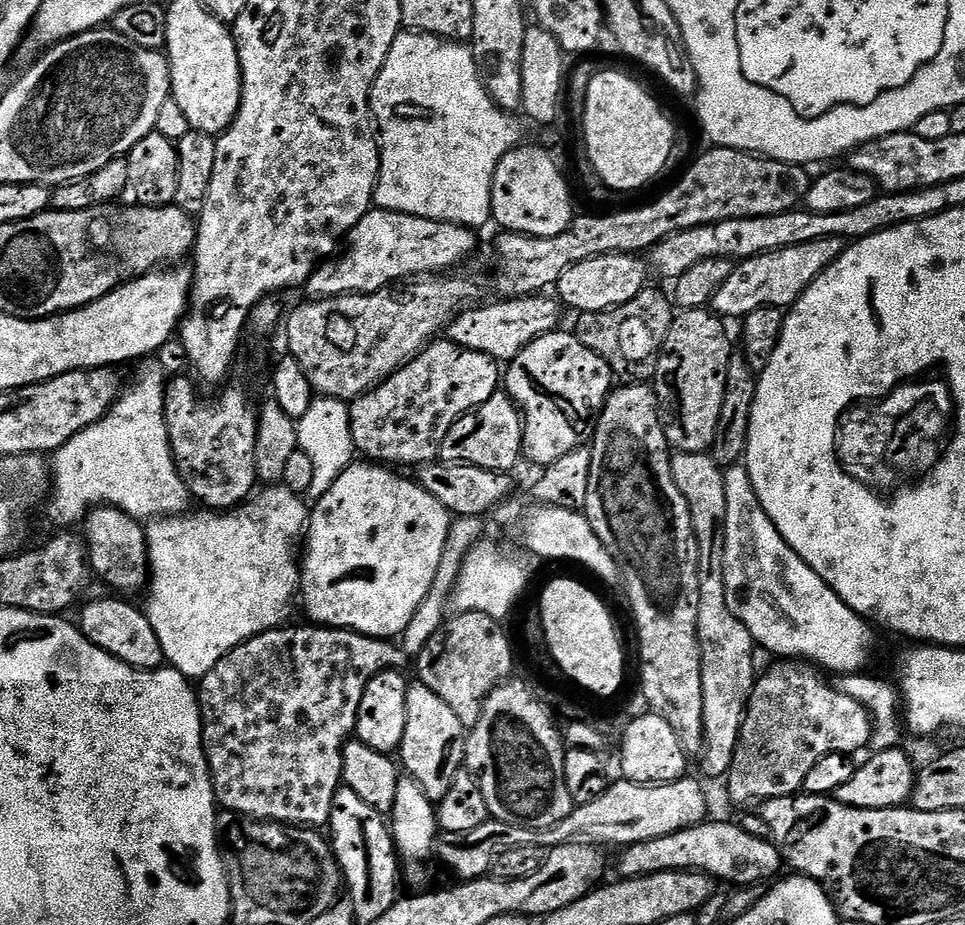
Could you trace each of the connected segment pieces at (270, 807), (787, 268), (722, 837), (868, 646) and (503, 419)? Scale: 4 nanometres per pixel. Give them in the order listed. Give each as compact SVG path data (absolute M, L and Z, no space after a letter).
M281 626L272 628L269 632L259 632L256 636L250 637L246 642L239 644L234 650L230 650L225 654L219 662L214 666L214 670L210 670L198 681L198 695L200 698L200 717L202 718L202 726L204 727L204 753L208 759L208 769L212 775L212 789L216 795L216 803L225 812L236 812L240 816L246 816L250 820L267 820L274 824L290 824L301 828L311 828L320 830L325 827L330 818L330 810L333 806L334 794L342 787L344 775L342 774L342 754L344 753L344 745L348 743L350 737L356 730L356 715L358 714L358 706L362 706L362 694L366 694L366 686L379 672L387 672L389 670L400 670L405 666L406 657L399 643L393 642L388 638L378 636L364 636L361 632L348 632L345 628L325 628L323 626L307 626L308 628L292 628L293 626Z
M823 236L802 246L790 246L739 261L730 278L726 278L714 294L711 311L721 318L743 318L759 308L787 309L843 254L845 247L843 236Z
M736 822L696 824L662 838L629 844L621 852L624 853L617 858L616 868L626 880L635 876L653 876L659 872L694 871L704 872L713 881L725 880L732 884L728 886L757 886L763 880L771 881L777 875L775 872L782 868L780 852L771 839L753 838Z
M743 463L734 464L731 468L724 469L724 481L726 482L726 550L724 551L724 581L726 582L726 606L730 606L730 610L734 614L734 618L738 618L738 622L742 622L742 626L746 626L746 630L750 630L753 641L763 651L771 652L776 658L799 658L804 662L811 662L815 667L823 670L825 673L836 672L837 677L854 676L865 671L864 668L872 660L872 647L876 644L876 636L873 625L864 617L859 616L854 610L850 610L850 606L846 606L846 602L842 602L842 598L838 598L838 594L834 594L834 590L822 578L818 578L818 574L814 574L814 570L810 570L810 566L806 566L806 562L802 562L802 558L798 558L798 554L794 554L794 550L784 539L782 534L778 534L778 530L774 526L774 522L770 522L770 518L766 514L766 510L762 510L762 502L758 502L758 494L754 494L754 482L750 482L750 474Z
M498 390L482 406L460 416L450 426L440 447L439 459L450 464L469 464L486 470L511 473L516 463L521 463L524 445L524 420L519 408L508 393Z

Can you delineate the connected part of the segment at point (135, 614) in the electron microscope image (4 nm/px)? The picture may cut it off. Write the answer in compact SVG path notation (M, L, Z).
M112 598L116 600L92 600L80 612L80 620L78 619L78 627L84 633L84 637L88 639L94 646L98 646L102 650L109 652L114 658L118 658L122 662L126 662L132 668L141 670L151 670L161 667L165 663L164 651L158 642L158 634L154 634L154 626L150 626L147 615L143 611L140 612L132 604L127 604L127 599Z

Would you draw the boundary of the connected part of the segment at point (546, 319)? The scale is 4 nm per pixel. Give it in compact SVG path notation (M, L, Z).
M533 294L519 298L500 298L497 304L484 304L481 308L465 307L448 325L447 339L463 348L491 356L497 362L513 360L526 346L530 346L530 342L561 327L562 305L559 299L547 300L546 297L544 294Z

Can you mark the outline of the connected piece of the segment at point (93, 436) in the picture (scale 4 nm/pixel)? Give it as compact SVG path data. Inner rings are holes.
M139 361L136 381L127 385L112 409L52 454L50 491L44 506L49 520L58 527L79 523L89 508L100 505L120 508L141 522L189 511L188 488L172 460L164 422L166 375L163 366L154 361Z

